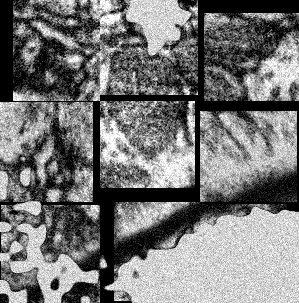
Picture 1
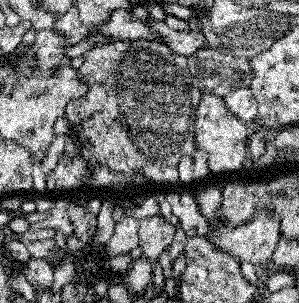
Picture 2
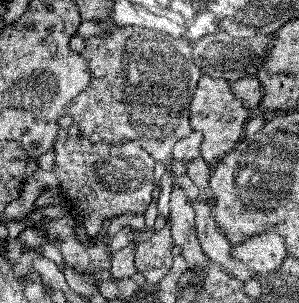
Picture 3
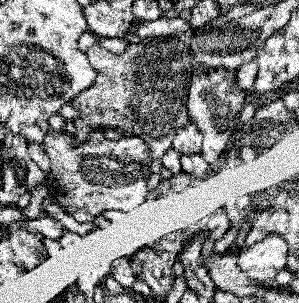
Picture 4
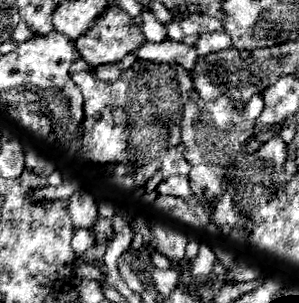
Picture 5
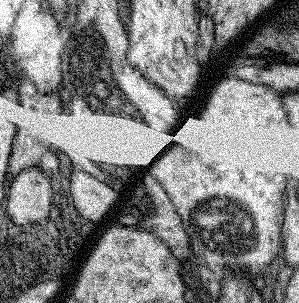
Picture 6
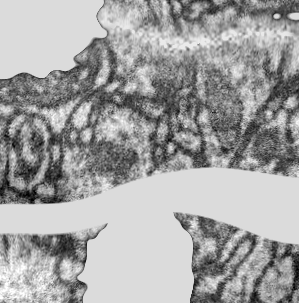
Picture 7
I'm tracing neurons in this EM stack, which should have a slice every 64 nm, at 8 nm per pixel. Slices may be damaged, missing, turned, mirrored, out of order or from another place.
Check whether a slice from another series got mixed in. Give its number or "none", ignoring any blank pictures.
6

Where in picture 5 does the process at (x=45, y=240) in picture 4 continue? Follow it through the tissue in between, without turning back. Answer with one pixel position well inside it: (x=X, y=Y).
(x=83, y=241)

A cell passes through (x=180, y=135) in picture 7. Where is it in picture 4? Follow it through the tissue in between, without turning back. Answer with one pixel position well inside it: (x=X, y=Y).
(x=195, y=165)

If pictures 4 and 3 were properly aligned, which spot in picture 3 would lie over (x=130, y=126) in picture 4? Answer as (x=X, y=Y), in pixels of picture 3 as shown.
(x=131, y=125)

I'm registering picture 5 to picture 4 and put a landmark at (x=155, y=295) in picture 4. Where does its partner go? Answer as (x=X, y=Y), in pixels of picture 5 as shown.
(x=166, y=262)

